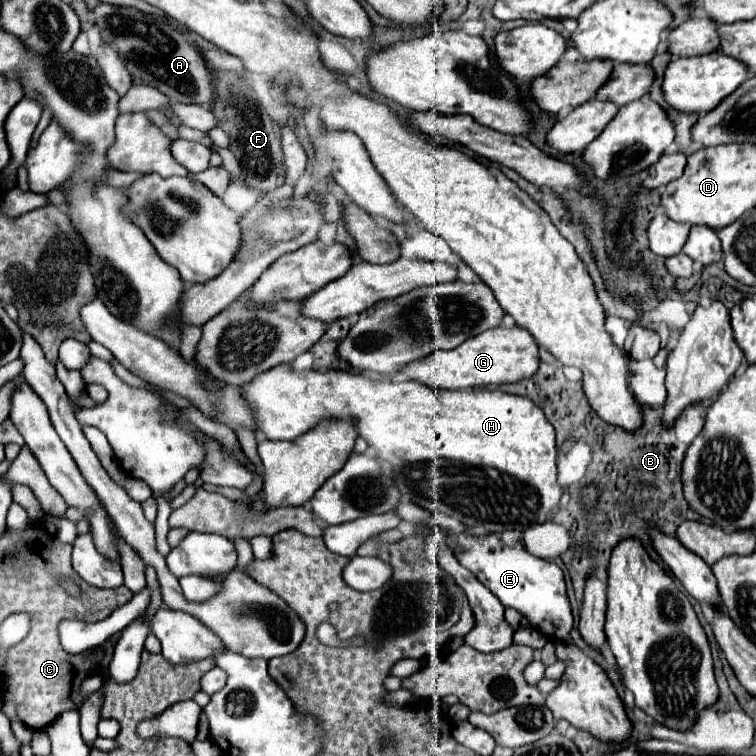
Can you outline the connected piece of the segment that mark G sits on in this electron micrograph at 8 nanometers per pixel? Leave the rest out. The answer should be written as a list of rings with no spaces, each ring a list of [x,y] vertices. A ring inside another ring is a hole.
[[[515,325],[511,329],[489,329],[485,333],[479,333],[477,337],[469,337],[469,341],[449,351],[435,351],[421,361],[413,361],[401,367],[401,373],[405,373],[413,381],[427,383],[431,389],[437,391],[471,391],[477,387],[503,385],[527,379],[537,371],[537,367],[539,355],[531,333]]]

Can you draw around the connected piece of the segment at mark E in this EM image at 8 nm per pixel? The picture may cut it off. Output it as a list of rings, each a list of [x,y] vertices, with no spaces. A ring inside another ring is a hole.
[[[435,531],[435,533],[425,535],[425,545],[423,545],[425,557],[429,553],[431,555],[439,553],[441,547],[451,549],[453,555],[457,557],[457,561],[465,569],[473,571],[475,577],[485,587],[489,587],[489,591],[501,601],[505,608],[513,608],[526,617],[531,627],[544,633],[545,624],[547,636],[559,641],[568,639],[571,629],[573,629],[573,615],[571,615],[571,605],[569,605],[569,599],[565,593],[563,571],[555,563],[533,557],[531,553],[527,553],[527,549],[521,543],[505,545],[497,533],[477,537],[467,531],[461,531],[461,533]],[[435,543],[437,543],[437,551],[435,551]]]

